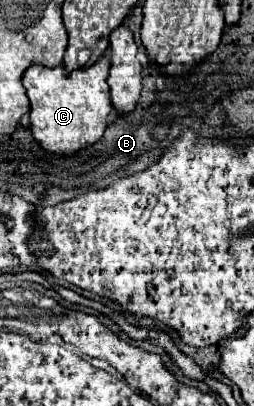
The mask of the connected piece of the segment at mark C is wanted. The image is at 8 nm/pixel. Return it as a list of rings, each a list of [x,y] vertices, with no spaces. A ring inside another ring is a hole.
[[[102,56],[96,64],[72,70],[70,74],[66,74],[64,64],[54,68],[36,64],[24,72],[24,88],[30,98],[30,130],[44,150],[54,154],[74,154],[102,138],[112,110],[106,84],[108,70],[110,58]]]

